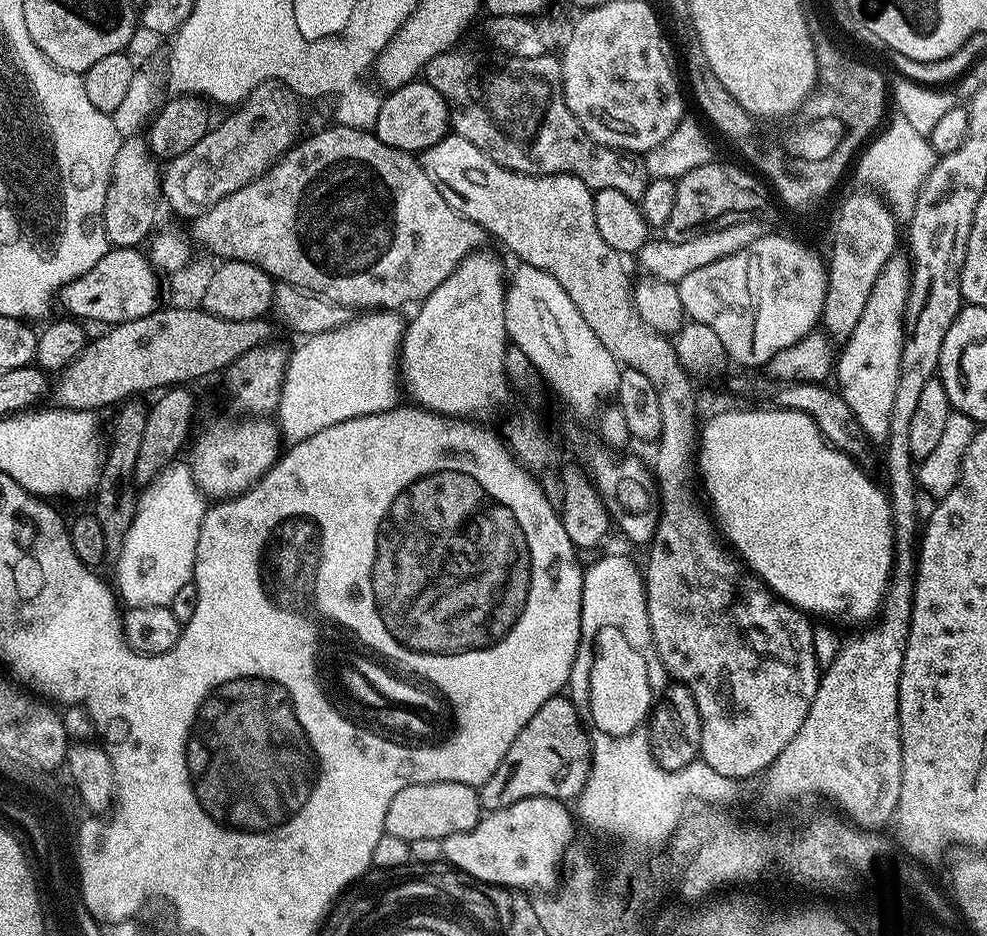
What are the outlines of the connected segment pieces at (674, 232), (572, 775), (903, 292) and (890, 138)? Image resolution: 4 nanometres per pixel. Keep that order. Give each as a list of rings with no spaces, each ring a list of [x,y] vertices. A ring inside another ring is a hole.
[[[709,162],[690,170],[675,181],[674,206],[670,206],[668,219],[662,229],[663,239],[677,244],[703,233],[706,226],[725,218],[744,218],[756,211],[770,198],[765,181],[759,176],[751,176],[736,164],[716,164]],[[723,216],[728,216],[724,217]],[[711,220],[716,220],[712,221]],[[708,224],[708,225],[704,225]]]
[[[567,695],[552,696],[522,726],[518,738],[510,742],[506,758],[498,762],[498,770],[490,774],[485,784],[479,785],[480,807],[488,812],[497,812],[514,802],[545,796],[550,800],[568,802],[584,791],[588,771],[592,764],[593,741],[588,741],[576,708],[567,700]]]
[[[890,262],[879,275],[874,290],[870,292],[870,302],[866,302],[866,310],[862,310],[862,318],[851,336],[843,341],[844,352],[839,353],[834,364],[834,380],[837,380],[838,391],[850,406],[852,415],[861,429],[887,429],[890,422],[890,410],[894,406],[894,390],[898,386],[898,370],[902,356],[904,341],[904,306],[908,301],[908,281],[910,272],[907,267]]]
[[[899,118],[893,120],[893,124],[884,133],[880,132],[859,153],[858,162],[860,160],[860,176],[868,183],[865,185],[882,188],[897,221],[907,222],[912,219],[916,196],[920,193],[920,188],[926,182],[938,157],[934,149],[928,145],[928,137],[918,134],[914,126],[910,126],[910,122]]]

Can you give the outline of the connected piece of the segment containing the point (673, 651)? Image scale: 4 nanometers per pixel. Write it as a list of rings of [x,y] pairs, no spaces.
[[[664,532],[664,536],[660,536],[660,540],[652,540],[651,543],[656,545],[656,552],[650,548],[647,549],[648,569],[646,567],[643,569],[642,579],[652,641],[656,647],[657,661],[661,665],[664,663],[665,670],[672,675],[671,679],[675,683],[685,684],[690,690],[690,694],[694,694],[694,702],[698,706],[700,715],[699,759],[703,763],[709,764],[714,770],[718,770],[718,774],[722,774],[733,782],[742,781],[748,775],[763,773],[775,765],[782,750],[786,750],[786,746],[792,741],[794,734],[798,734],[798,730],[814,702],[814,694],[820,684],[822,671],[816,664],[812,645],[813,625],[808,625],[809,617],[805,613],[776,601],[769,591],[751,592],[746,585],[736,581],[737,573],[735,571],[724,572],[724,568],[720,568],[720,560],[716,560],[716,552],[712,552],[712,548],[708,548],[708,540],[680,540],[680,532],[672,532],[672,536],[668,536],[668,532]]]

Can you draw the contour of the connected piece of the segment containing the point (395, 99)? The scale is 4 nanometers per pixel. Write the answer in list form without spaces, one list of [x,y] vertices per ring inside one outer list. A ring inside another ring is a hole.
[[[413,82],[393,88],[387,95],[381,99],[378,118],[374,125],[375,136],[386,146],[419,154],[437,144],[449,131],[448,107],[442,94],[438,94],[434,86],[427,82]]]

